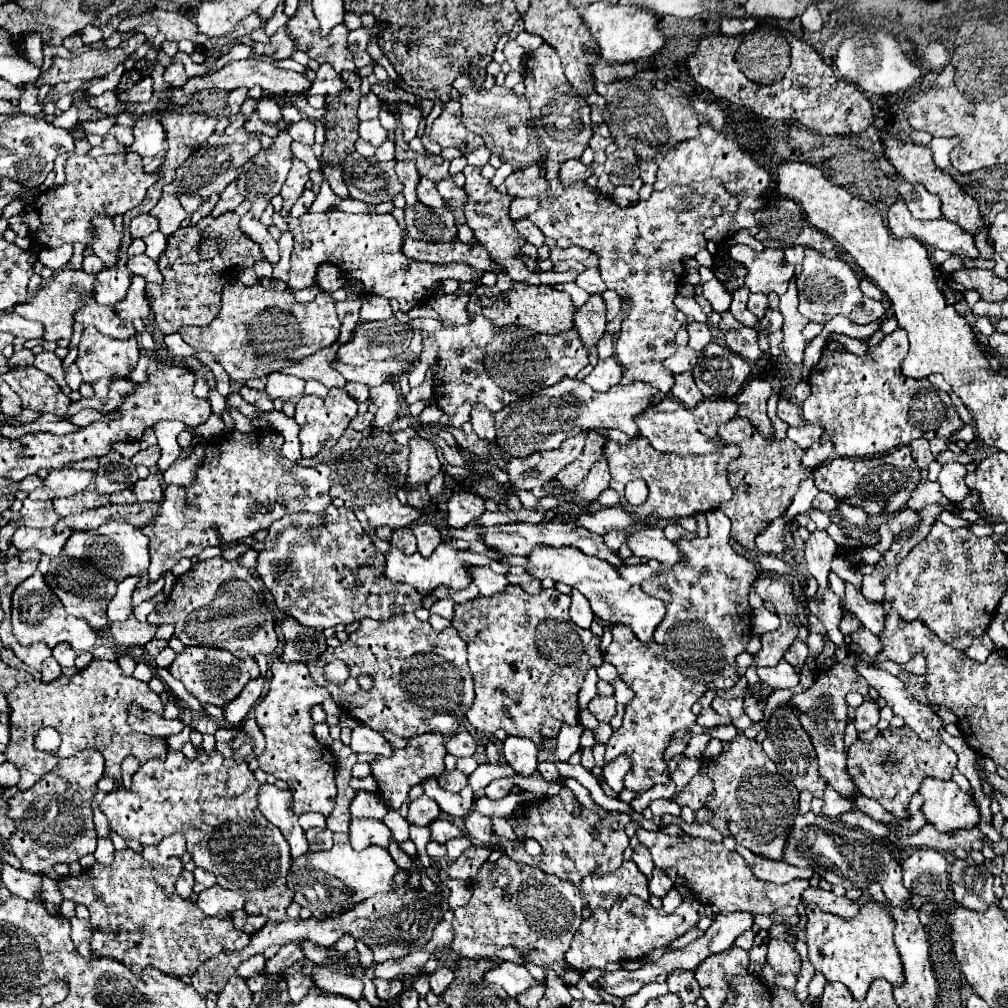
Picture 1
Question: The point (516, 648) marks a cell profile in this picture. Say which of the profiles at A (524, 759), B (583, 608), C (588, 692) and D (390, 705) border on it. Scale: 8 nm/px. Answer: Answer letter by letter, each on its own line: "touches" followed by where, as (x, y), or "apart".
A: touches (524, 737)
B: touches (572, 618)
C: touches (581, 685)
D: touches (468, 666)

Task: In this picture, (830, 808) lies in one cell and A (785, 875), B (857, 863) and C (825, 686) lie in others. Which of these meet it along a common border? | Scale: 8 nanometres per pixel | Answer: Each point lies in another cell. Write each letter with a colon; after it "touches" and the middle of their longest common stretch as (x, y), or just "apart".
A: apart
B: touches (829, 817)
C: touches (839, 793)

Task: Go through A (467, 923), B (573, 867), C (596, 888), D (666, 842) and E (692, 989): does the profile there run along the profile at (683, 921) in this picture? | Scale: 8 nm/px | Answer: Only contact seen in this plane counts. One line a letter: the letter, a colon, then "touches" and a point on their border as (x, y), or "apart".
A: touches (569, 947)
B: apart
C: touches (619, 899)
D: touches (697, 900)
E: apart

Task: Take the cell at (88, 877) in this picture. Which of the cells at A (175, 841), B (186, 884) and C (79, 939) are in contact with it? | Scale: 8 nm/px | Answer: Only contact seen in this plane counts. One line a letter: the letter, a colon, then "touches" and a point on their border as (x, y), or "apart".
A: touches (164, 862)
B: touches (175, 887)
C: touches (90, 939)

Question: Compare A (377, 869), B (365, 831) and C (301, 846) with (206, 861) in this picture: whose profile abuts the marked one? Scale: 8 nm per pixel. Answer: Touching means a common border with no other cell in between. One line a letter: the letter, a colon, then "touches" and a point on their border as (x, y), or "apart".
A: touches (286, 882)
B: apart
C: touches (273, 823)

